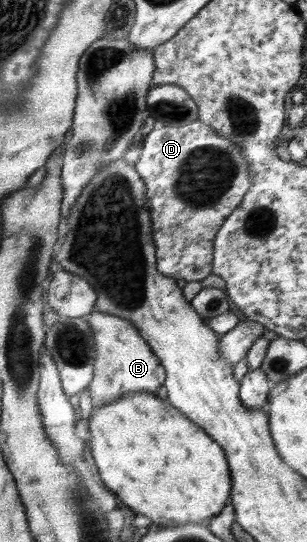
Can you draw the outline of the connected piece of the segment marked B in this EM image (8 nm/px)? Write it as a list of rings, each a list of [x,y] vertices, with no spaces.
[[[96,310],[89,315],[88,323],[92,327],[94,351],[96,351],[93,377],[87,388],[93,408],[106,406],[122,398],[124,394],[138,392],[156,394],[158,388],[164,384],[166,372],[158,356],[146,344],[141,334],[138,334],[132,321]]]

